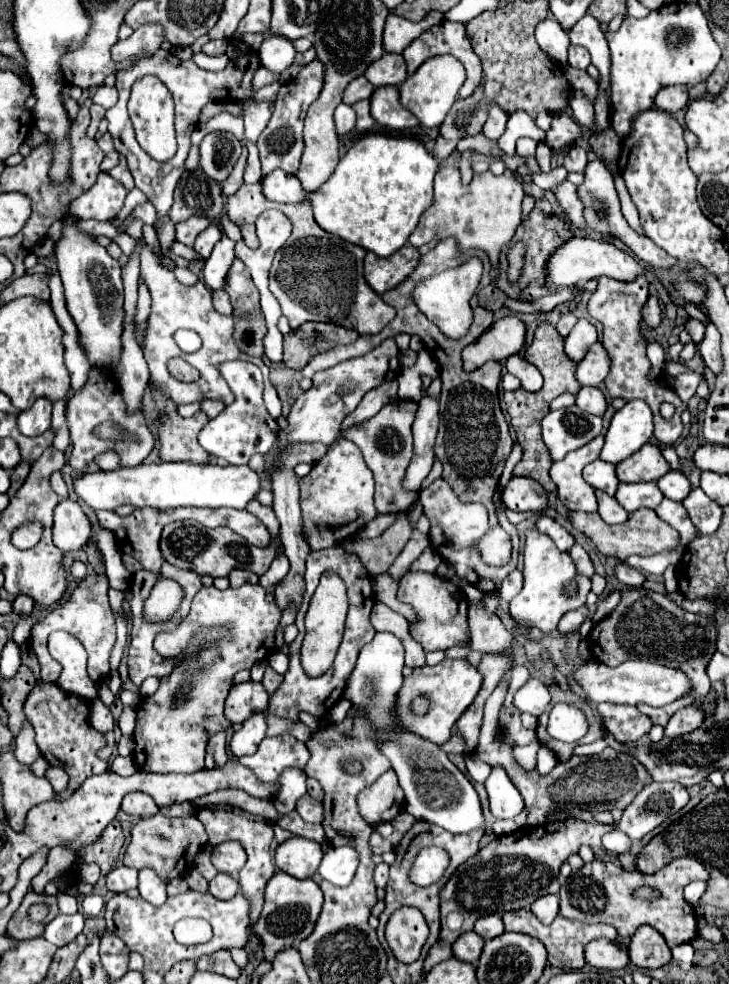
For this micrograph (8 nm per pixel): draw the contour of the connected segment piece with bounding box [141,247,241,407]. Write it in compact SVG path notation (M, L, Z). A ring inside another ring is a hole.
M143 247L141 251L141 275L145 279L145 285L149 287L151 295L151 313L143 331L141 351L149 367L149 387L155 387L161 391L167 399L173 399L175 405L185 403L201 403L205 399L211 401L223 401L225 405L233 403L233 393L225 385L223 377L217 373L215 363L225 359L239 359L239 349L233 345L233 317L221 315L211 305L211 291L205 287L203 281L199 281L195 287L181 285L175 275L167 269L163 269L157 263L157 257L151 253L149 247ZM177 329L193 329L203 339L203 345L195 353L183 353L179 345L175 343L175 331ZM173 357L181 357L185 361L193 361L193 367L201 373L201 379L197 383L179 383L175 381L167 371L167 361Z

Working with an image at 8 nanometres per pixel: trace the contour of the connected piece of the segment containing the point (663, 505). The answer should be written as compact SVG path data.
M663 499L655 513L659 515L659 519L663 519L665 523L669 523L673 529L679 531L681 535L681 543L683 547L687 547L693 539L697 539L697 527L693 525L693 521L689 519L689 513L685 511L685 507L677 501L671 501L671 499Z

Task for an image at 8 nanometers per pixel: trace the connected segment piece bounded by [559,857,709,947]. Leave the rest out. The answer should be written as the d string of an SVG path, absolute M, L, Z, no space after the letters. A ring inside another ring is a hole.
M679 857L653 875L643 875L639 871L625 871L623 867L611 861L595 859L591 863L585 863L577 873L573 873L561 885L559 913L567 919L577 919L583 923L609 923L617 929L621 937L631 937L637 931L637 927L647 923L659 929L659 933L665 937L669 947L675 947L681 943L689 943L697 935L695 909L693 905L687 905L687 901L683 899L685 885L695 879L707 881L709 873L693 857ZM643 885L659 889L661 897L653 903L633 899L633 889L643 887Z

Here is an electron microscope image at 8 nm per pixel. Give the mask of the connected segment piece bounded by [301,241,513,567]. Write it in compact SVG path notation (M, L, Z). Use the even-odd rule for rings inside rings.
M441 241L435 249L431 249L429 253L425 253L421 257L421 261L419 261L413 277L409 277L409 281L403 281L397 289L391 289L389 293L383 295L383 301L389 303L397 311L397 315L395 315L395 319L381 333L377 333L373 337L359 337L353 345L339 345L337 349L319 353L317 357L313 357L313 361L309 361L309 365L305 365L305 369L301 373L303 373L303 377L311 379L317 371L329 369L329 367L333 367L333 365L337 365L337 363L341 363L345 359L369 353L373 347L381 345L389 337L395 337L399 333L419 335L421 341L425 341L427 351L439 361L441 381L443 381L443 389L441 389L441 397L439 397L441 423L439 423L439 433L437 433L437 443L435 443L435 457L443 463L443 479L451 485L451 489L455 491L457 497L467 497L469 501L479 501L479 503L483 503L487 507L490 530L481 541L477 541L477 551L479 551L483 563L487 563L491 567L501 567L501 565L507 565L511 561L511 539L509 539L509 535L497 523L497 515L495 515L491 497L493 497L493 489L495 489L495 485L497 485L497 481L501 477L505 457L509 455L511 445L513 445L513 439L509 435L509 425L507 425L507 421L505 421L505 417L501 413L501 407L499 407L497 387L499 387L499 381L501 381L501 363L489 361L481 369L475 369L473 373L465 373L461 369L461 351L463 351L463 347L476 341L491 327L493 313L487 311L487 309L483 309L483 307L479 307L477 296L474 296L471 299L471 307L475 311L475 321L471 325L471 331L461 341L453 341L453 339L445 337L419 311L419 307L413 301L413 289L421 281L429 279L429 277L433 277L437 273L443 273L447 269L453 269L453 267L465 263L467 259L479 257L479 255L483 257L483 267L485 267L480 285L489 285L491 283L491 275L489 275L491 267L489 267L489 261L487 261L485 253L469 251L469 253L459 255L457 247L453 245L453 241ZM467 487L473 487L473 491L467 493Z

